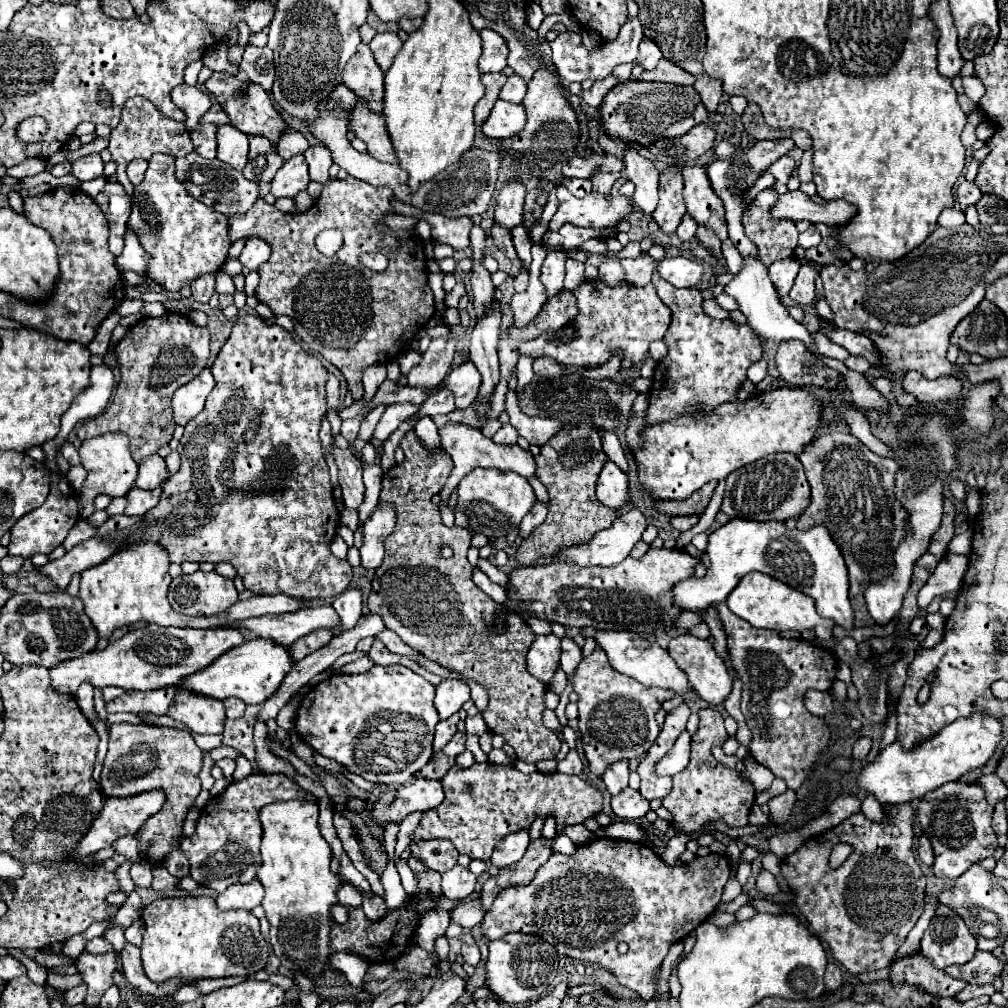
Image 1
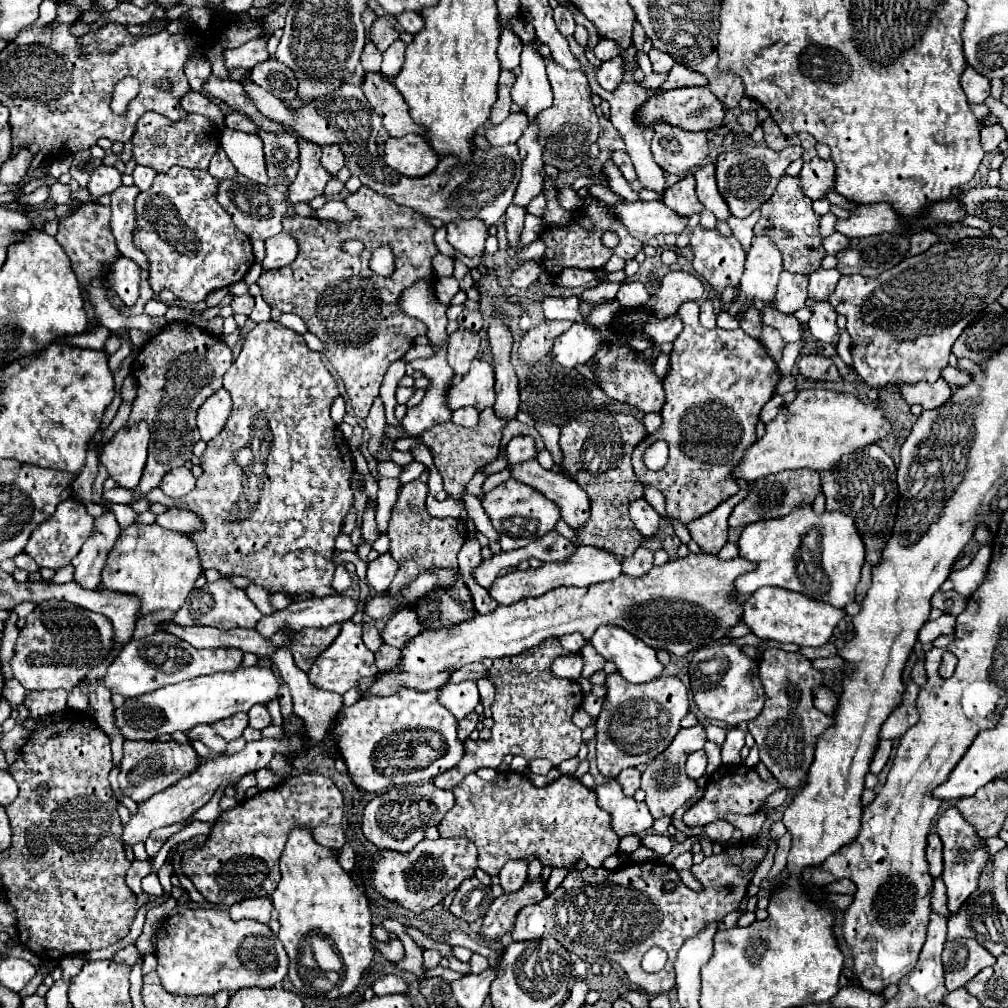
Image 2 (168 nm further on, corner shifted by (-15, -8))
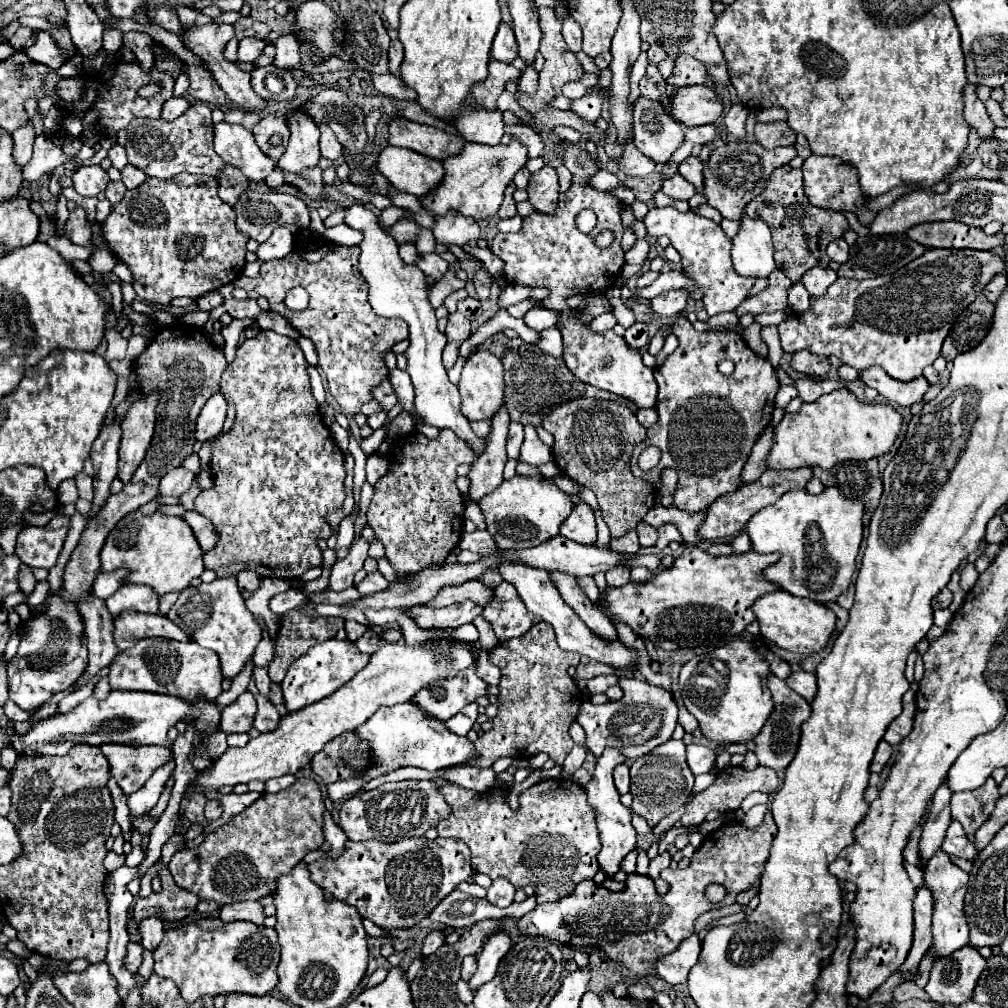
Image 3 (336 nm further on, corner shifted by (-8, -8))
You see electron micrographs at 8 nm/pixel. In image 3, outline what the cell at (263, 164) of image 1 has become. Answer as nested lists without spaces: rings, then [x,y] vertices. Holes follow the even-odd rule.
[[[268,112],[264,114],[264,118],[254,126],[254,136],[256,136],[256,144],[260,146],[260,150],[274,158],[280,160],[280,156],[286,150],[288,144],[288,126],[286,120],[276,114],[276,112]]]

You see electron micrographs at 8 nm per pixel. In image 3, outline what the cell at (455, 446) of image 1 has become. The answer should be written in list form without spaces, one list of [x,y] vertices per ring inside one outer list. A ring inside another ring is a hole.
[[[584,502],[574,506],[572,514],[560,526],[560,536],[578,544],[596,544],[596,522],[592,508]]]

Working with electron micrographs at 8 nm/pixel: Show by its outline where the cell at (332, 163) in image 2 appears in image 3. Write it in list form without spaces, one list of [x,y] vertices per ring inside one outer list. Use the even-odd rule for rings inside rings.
[[[320,124],[320,152],[324,158],[328,160],[338,160],[342,156],[342,148],[340,148],[340,142],[336,140],[334,132],[330,130],[328,124]]]

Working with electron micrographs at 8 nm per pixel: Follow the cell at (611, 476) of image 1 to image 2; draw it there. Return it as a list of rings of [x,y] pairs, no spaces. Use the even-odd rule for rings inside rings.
[[[631,500],[629,504],[629,516],[635,524],[635,528],[643,534],[643,538],[649,538],[659,528],[659,514],[647,500]]]

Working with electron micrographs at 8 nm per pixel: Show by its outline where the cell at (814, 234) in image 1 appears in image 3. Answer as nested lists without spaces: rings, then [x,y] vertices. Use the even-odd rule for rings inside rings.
[[[838,238],[832,244],[828,244],[826,254],[828,254],[830,260],[834,260],[838,264],[844,264],[848,260],[848,244],[846,244],[846,240],[844,238]]]

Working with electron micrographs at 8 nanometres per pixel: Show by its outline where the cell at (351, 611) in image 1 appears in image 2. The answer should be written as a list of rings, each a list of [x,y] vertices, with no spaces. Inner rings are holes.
[[[345,620],[341,624],[341,632],[335,638],[335,642],[327,648],[327,652],[323,652],[323,656],[319,656],[315,660],[315,664],[307,672],[311,684],[315,684],[315,686],[319,686],[323,690],[345,694],[349,688],[353,688],[357,684],[359,678],[377,674],[379,670],[375,666],[375,656],[367,648],[363,648],[361,634],[363,634],[363,624],[355,624],[353,620]]]

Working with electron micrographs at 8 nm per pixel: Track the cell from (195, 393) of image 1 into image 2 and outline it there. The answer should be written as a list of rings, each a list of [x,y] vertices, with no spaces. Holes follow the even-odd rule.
[[[219,388],[219,392],[211,394],[197,412],[197,428],[201,434],[201,440],[211,440],[219,430],[223,430],[225,420],[231,410],[231,396],[225,388]]]

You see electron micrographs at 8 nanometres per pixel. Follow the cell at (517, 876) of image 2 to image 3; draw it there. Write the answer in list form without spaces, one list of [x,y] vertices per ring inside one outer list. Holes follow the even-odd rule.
[[[496,878],[492,882],[492,886],[488,888],[488,894],[486,894],[486,900],[498,908],[506,908],[514,902],[514,888],[508,884],[508,880],[504,878]]]

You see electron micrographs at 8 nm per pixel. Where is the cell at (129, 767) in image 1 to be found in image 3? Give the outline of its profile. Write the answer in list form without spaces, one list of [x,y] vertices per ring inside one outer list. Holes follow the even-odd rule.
[[[102,744],[100,750],[110,764],[110,776],[124,794],[140,790],[152,772],[172,758],[172,752],[164,746],[132,748],[126,744]]]

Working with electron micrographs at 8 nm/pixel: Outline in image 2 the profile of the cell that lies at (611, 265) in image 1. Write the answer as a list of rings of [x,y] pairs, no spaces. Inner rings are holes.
[[[635,280],[621,282],[621,288],[617,292],[617,302],[621,306],[635,308],[635,306],[643,306],[647,300],[649,300],[649,292],[641,282],[635,282]]]

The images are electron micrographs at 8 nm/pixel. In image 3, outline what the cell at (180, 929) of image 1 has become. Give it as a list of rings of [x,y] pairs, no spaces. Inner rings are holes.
[[[204,918],[200,920],[200,926],[192,922],[178,930],[166,930],[164,940],[154,952],[154,972],[162,978],[174,980],[184,1000],[188,1002],[194,1002],[206,994],[218,996],[218,994],[242,992],[242,994],[264,996],[278,982],[276,976],[278,960],[280,960],[280,944],[274,928],[258,928],[252,922],[226,924],[218,918]],[[254,958],[260,958],[262,962],[256,964]]]

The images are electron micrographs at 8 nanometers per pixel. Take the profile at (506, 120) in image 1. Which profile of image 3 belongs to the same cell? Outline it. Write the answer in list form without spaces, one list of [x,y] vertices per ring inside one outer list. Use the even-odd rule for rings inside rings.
[[[488,110],[460,112],[460,116],[456,116],[456,120],[450,120],[450,124],[458,130],[458,134],[466,142],[496,146],[504,136],[502,112],[488,112]]]

